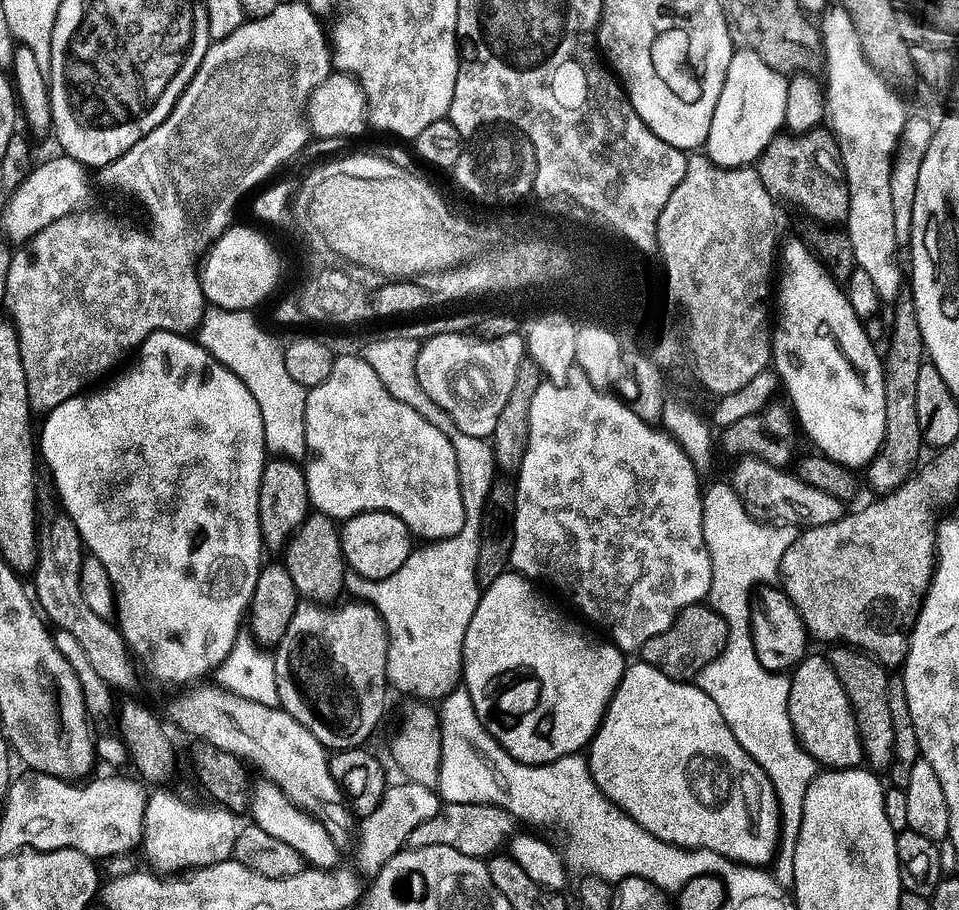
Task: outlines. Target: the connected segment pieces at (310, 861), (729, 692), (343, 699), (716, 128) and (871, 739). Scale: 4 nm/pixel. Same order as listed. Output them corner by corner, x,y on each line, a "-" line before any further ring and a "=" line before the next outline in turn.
269,783
266,789
255,791
253,806
253,823
262,830
270,832
274,838
287,844
298,854
300,871
330,874
339,867
341,860
339,854
336,853
340,850
339,845
333,842
323,821
295,805
277,785
=
724,482
724,484
716,484
711,489
710,487
704,493
704,537
706,538
706,542
708,543
708,549
710,550
710,554
712,555
712,589
710,590
710,594
708,595
708,600
710,601
710,606
717,614
719,614
723,620
726,622
726,626
728,627
728,638
729,638
729,645
728,651
723,652
720,656
719,660
715,660
710,664
710,666
706,666
705,670
702,670
702,674
700,674
696,679
696,685
698,688
702,689
704,693
707,694
709,698
718,706
718,710
722,710
722,718
726,718
726,722
730,726
730,730
734,730
734,736
738,738
738,742
741,746
743,746
748,753
754,757
754,759
760,763
762,766
762,770
765,774
770,778
770,782
774,786
774,790
776,791
776,795
780,799
780,818
782,821
782,844
785,849
791,850
796,847
796,839
798,838
798,834
800,833
800,827
802,826
802,814
804,813
804,803
806,802
806,794
810,790
810,786
812,785
812,781
816,779
818,775
818,765
815,760
812,759
810,753
806,751
803,746
800,745
799,740
796,739
796,731
793,728
793,723
790,721
790,714
789,714
789,694
790,694
790,686
791,686
791,679
784,674
781,673
772,673
767,672
765,668
758,662
757,651
754,650
753,638
752,638
752,598
754,593
759,589
761,586
768,586
773,583
779,577
780,574
780,563
782,562
782,558
786,554
786,550
792,545
794,536
793,533
788,532
779,532
776,528
771,528
768,524
759,524
758,521
755,520
757,517
753,515
750,511
749,505
745,503
745,501
740,499
739,494
732,489
731,483
=
310,590
301,591
294,598
286,622
275,633
276,645
270,648
277,667
279,707
332,750
358,743
375,726
384,704
384,691
390,687
390,642
382,614
368,596
356,590
347,591
330,598
=
740,50
733,55
730,70
726,74
726,86
722,86
722,98
718,98
718,110
714,110
714,122
710,122
710,134
706,155
720,168
747,168
755,165
760,156
786,124
788,109
789,77
776,71
751,50
=
836,646
831,649
830,659
854,710
858,722
858,734
862,738
862,750
869,769
884,774
896,761
896,743
894,742
894,714
890,714
889,669
871,656
853,650
847,646

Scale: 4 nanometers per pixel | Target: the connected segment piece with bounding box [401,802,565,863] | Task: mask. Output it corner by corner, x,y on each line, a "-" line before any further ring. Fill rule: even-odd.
480,802
445,807
436,820
419,826
406,835
401,852
414,852
428,846
444,847
461,853
465,859
485,863
490,858
509,855
509,846
514,842
540,843
559,853
565,851
565,838
554,825
518,818
517,815
510,814
510,810
503,808
501,804

